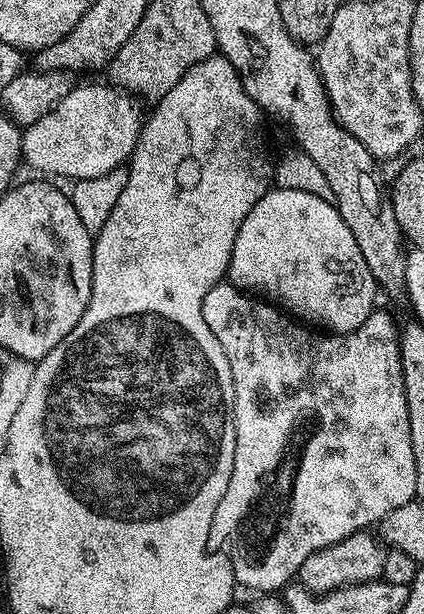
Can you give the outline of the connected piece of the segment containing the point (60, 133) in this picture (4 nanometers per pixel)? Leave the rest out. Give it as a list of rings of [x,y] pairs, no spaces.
[[[74,84],[73,90],[39,123],[24,126],[21,156],[24,164],[37,172],[34,174],[82,181],[107,175],[128,162],[141,134],[142,106],[133,94],[104,84]]]

